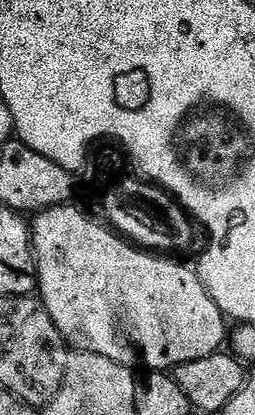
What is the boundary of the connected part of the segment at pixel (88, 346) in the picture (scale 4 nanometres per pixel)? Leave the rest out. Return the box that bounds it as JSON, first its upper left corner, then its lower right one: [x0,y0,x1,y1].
[30,204,226,371]

